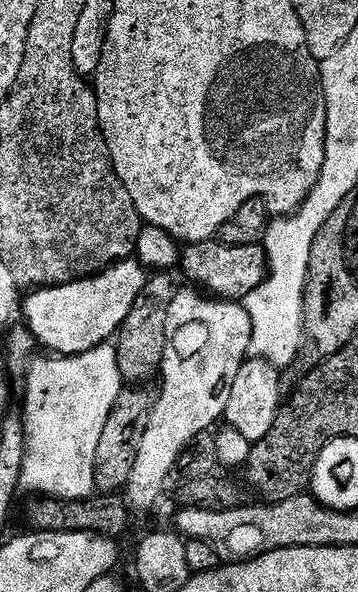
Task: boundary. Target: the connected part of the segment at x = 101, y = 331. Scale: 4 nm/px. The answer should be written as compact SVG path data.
M137 259L117 261L110 269L96 273L94 277L85 277L81 281L72 281L66 285L52 285L46 289L32 290L23 301L23 321L33 333L33 340L42 350L53 355L74 357L91 351L95 347L112 342L116 338L122 323L127 319L139 291L143 291L147 280L147 269Z

